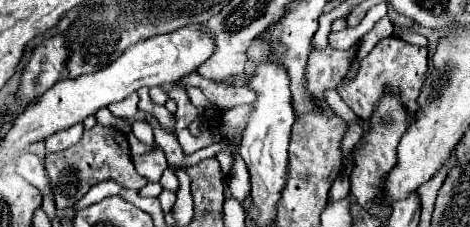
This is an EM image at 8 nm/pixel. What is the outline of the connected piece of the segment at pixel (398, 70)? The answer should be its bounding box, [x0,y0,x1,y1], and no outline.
[336,37,428,121]

